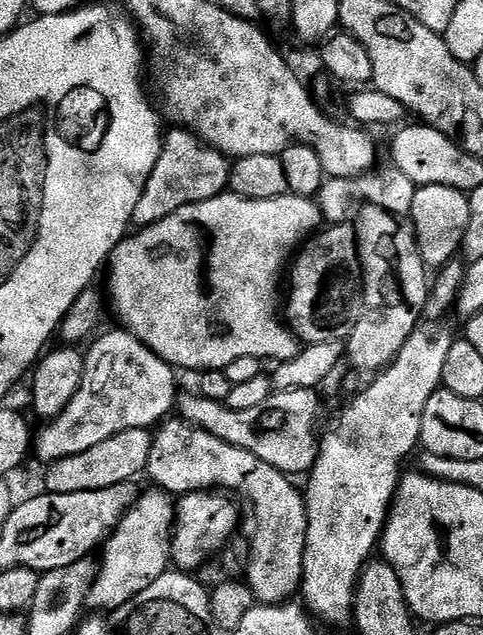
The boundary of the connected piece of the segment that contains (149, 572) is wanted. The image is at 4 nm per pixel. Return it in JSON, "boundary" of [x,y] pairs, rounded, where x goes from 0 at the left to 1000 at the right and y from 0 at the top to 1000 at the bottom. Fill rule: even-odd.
{"boundary":[[[298,773],[290,780],[284,792],[257,809],[238,836],[211,858],[213,882],[209,880],[205,902],[184,929],[178,950],[182,959],[228,967],[240,957],[259,954],[259,948],[284,942],[300,923],[325,917],[325,910],[350,899],[364,789],[352,775],[311,773]]]}

